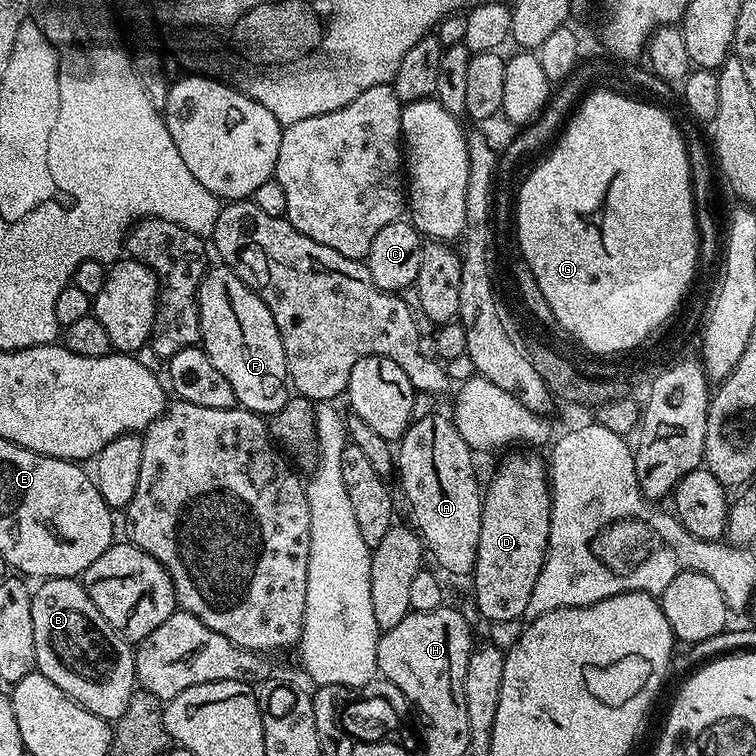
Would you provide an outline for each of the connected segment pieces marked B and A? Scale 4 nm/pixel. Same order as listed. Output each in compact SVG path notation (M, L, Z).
M48 578L41 584L44 585L32 594L35 671L50 678L58 690L90 710L90 714L117 722L126 713L132 693L138 688L133 645L102 618L79 579Z
M440 415L418 418L408 425L398 441L398 455L394 464L398 469L398 476L400 472L404 496L412 507L411 523L422 537L427 555L436 559L437 569L445 568L452 576L468 578L476 571L478 558L478 534L482 530L482 484L476 481L476 464L472 461L472 449L464 441L462 434L458 434L451 419L447 415Z

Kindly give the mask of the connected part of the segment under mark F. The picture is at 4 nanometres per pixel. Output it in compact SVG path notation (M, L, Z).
M217 266L217 268L209 267L204 273L198 290L198 310L200 344L210 358L210 362L214 362L216 369L221 372L222 378L230 382L236 395L237 405L261 414L282 410L290 397L288 367L284 343L278 334L278 326L274 326L274 314L270 314L266 302L262 302L262 298L258 298L258 294L254 294L254 290L250 290L250 286L242 282L242 278L238 278L238 274L234 274L229 268Z

